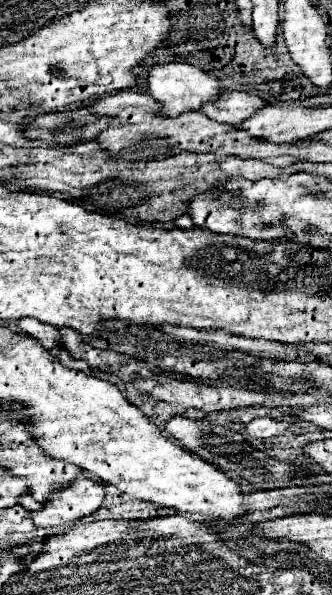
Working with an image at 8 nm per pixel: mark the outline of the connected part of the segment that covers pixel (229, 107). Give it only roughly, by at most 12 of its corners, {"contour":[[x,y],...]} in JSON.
{"contour":[[220,92],[200,112],[216,122],[240,124],[266,102],[246,92]]}

